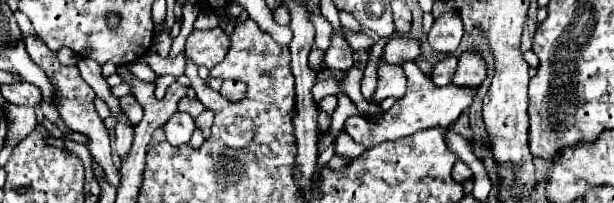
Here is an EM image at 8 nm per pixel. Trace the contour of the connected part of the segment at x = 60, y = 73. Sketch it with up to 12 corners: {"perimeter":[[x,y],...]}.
{"perimeter":[[26,36],[26,52],[54,86],[70,130],[118,186],[110,136],[94,108],[94,90],[76,66],[62,66],[42,40]]}

